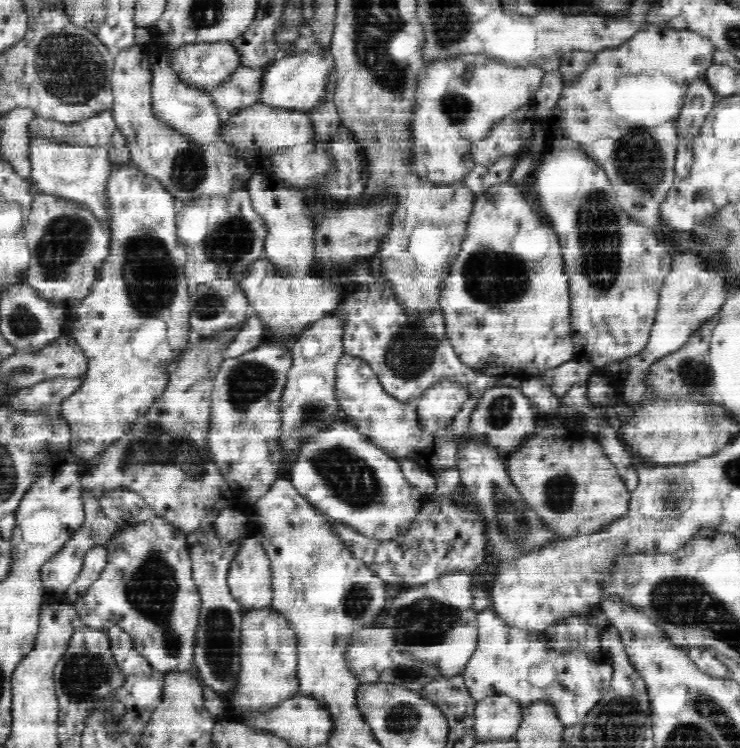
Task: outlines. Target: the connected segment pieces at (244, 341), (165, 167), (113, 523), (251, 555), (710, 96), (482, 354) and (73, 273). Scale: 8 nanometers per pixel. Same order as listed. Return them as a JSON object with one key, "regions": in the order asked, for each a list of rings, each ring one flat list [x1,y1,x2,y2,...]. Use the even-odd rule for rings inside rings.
{"regions":[[[251,311,246,324,236,334,236,340,232,339,232,344,228,344,228,347,224,349,224,358,236,358,264,343,263,337,267,335,266,329,261,319,254,315,256,313]],[[137,45,122,50,116,57,111,76,113,122,125,136,131,159,145,175,152,176,180,202,214,193,227,193,232,189,234,178,248,182,253,168,236,158,223,146,194,143,176,129,170,128,155,115,152,108,153,68,144,46]],[[82,487,82,501,84,501,85,519,80,525,79,532,72,538,68,539,63,547,54,555,48,562,45,562,41,568,41,581,43,588,46,591,53,591,64,593,68,590,68,586,78,578,80,570,83,566,83,555,94,548,94,546,106,546,108,540,117,536,121,528,116,520,112,520,101,511,101,505,97,500,89,493,83,490]],[[247,535,235,554,227,583,245,611,270,606,273,599,271,560,259,540]],[[692,80,688,86,684,98,684,104,679,112,678,131,680,142,685,140,692,141,698,136,701,124,713,109,718,98,705,82,702,80]],[[510,180,504,181,488,188,483,193,475,194,472,213,469,214,468,228,465,229,461,240,461,248,442,281,441,298,438,301,439,308,443,309,444,321,447,322,447,339,451,341,458,358,468,368,489,374,490,376,516,376,518,378,537,376,550,368,556,368,560,364,571,361,575,356,575,348,570,332,570,302,569,302,569,279,564,271,564,260,561,247,558,246,559,238,554,234,554,229,542,222,542,218,532,210,528,200,522,196,522,192,514,186]],[[37,193,31,204,30,214,24,219,22,233,27,240,31,260,25,283,34,288,40,297,62,306,65,310,71,309,82,299,91,294,104,263,110,255,110,230,101,224,96,215,80,202,71,201,62,197]]]}

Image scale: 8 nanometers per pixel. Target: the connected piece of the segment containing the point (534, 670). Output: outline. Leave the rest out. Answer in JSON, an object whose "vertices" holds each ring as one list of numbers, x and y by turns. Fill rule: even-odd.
{"vertices":[[491,608,479,611,477,623,479,630,477,647,462,673,470,694,477,701,486,696,492,696,493,693,503,693,519,700,521,708,524,709,530,701,548,699,548,703,554,705,555,712,558,713,564,727,568,728,584,720,584,716,588,716,588,712,602,700,603,694,610,689,614,666,610,656,572,652,560,655,557,652,549,652,544,639,541,639,536,632,507,624,507,621]]}

